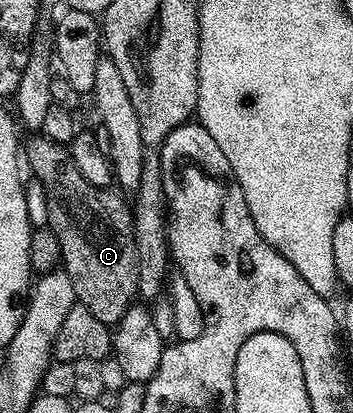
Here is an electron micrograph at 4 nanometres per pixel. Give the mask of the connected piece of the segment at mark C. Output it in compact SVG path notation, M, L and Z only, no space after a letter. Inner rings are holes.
M35 137L25 147L25 163L31 166L30 174L39 180L45 189L45 201L49 205L47 226L57 237L61 245L61 267L67 272L73 283L78 306L89 309L97 321L108 325L118 325L121 317L137 299L137 253L135 252L135 230L133 229L133 211L122 199L122 194L114 195L114 190L95 187L75 168L71 152L62 143L55 143L46 137Z

